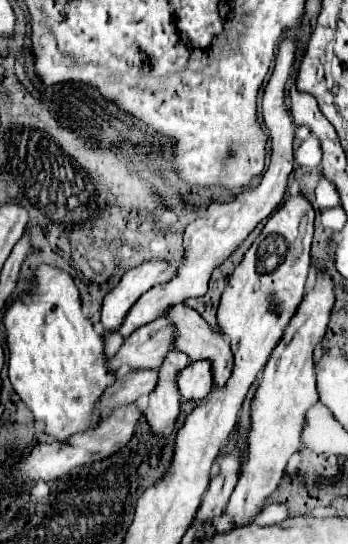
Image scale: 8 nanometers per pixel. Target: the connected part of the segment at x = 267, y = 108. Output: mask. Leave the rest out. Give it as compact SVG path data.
M286 38L280 44L274 74L264 90L262 114L264 114L264 124L272 136L272 152L270 152L268 170L262 174L260 184L256 188L246 188L246 190L238 192L230 202L212 202L206 208L204 216L200 216L198 220L194 220L186 228L186 232L184 232L184 264L178 268L178 272L172 280L150 288L146 294L140 296L138 304L134 304L134 308L130 308L130 312L126 316L126 324L122 324L122 328L118 330L124 338L130 336L130 332L134 332L134 328L148 324L150 320L156 320L158 312L166 312L166 308L170 308L172 304L182 304L186 298L204 296L208 290L208 280L210 280L212 270L218 268L244 242L244 238L256 228L258 222L268 218L282 204L284 194L286 194L286 186L288 186L288 176L294 168L292 138L296 132L296 124L294 124L294 120L290 120L290 112L284 106L284 86L286 86L286 80L290 76L290 68L294 62L294 48L296 48L296 44L290 38Z

